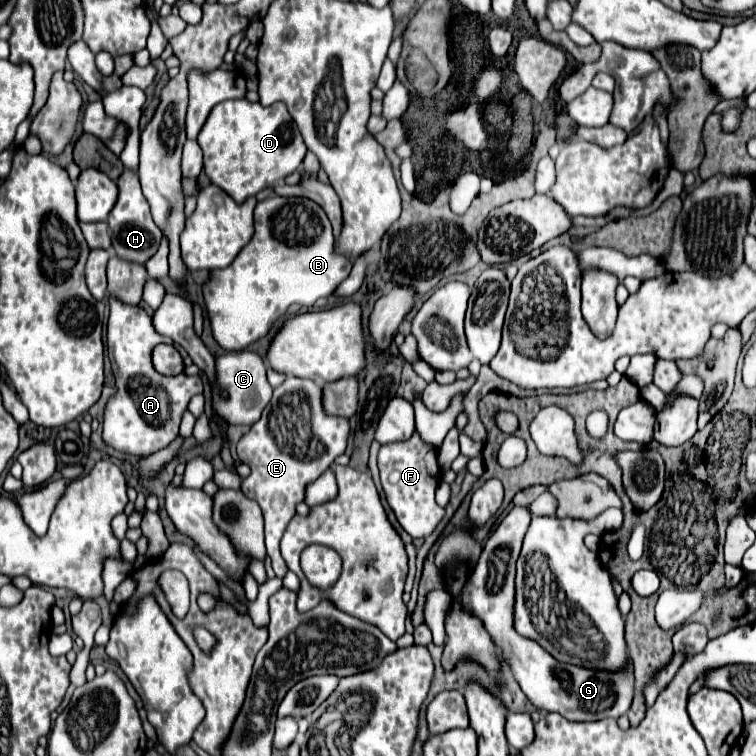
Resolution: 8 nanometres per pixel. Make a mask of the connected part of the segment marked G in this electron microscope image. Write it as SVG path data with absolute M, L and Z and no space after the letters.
M514 506L508 516L500 522L494 534L484 542L482 556L466 580L462 592L454 596L466 612L474 614L488 634L498 642L506 660L512 666L512 674L518 680L520 688L528 696L528 700L548 712L558 712L566 720L572 722L588 722L588 720L604 720L604 718L620 718L628 712L634 696L634 670L632 660L628 658L624 670L618 674L580 668L574 664L562 664L554 660L538 642L520 636L512 626L512 608L514 608L514 574L516 560L520 556L522 538L532 522L532 512L526 506Z

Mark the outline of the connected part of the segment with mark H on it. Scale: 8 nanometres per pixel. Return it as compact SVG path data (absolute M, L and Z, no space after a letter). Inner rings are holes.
M124 170L124 174L118 178L118 188L120 188L118 202L116 202L116 206L114 206L114 210L110 212L110 218L108 218L110 236L112 236L112 250L124 260L132 260L132 262L144 264L158 250L160 240L162 240L162 232L158 230L156 222L152 220L150 204L146 202L144 194L140 190L138 176L132 174L130 170Z

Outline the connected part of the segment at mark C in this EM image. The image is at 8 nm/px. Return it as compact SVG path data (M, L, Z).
M250 350L226 352L216 358L216 378L212 386L212 408L226 424L254 424L272 398L272 386L266 380L264 360Z

